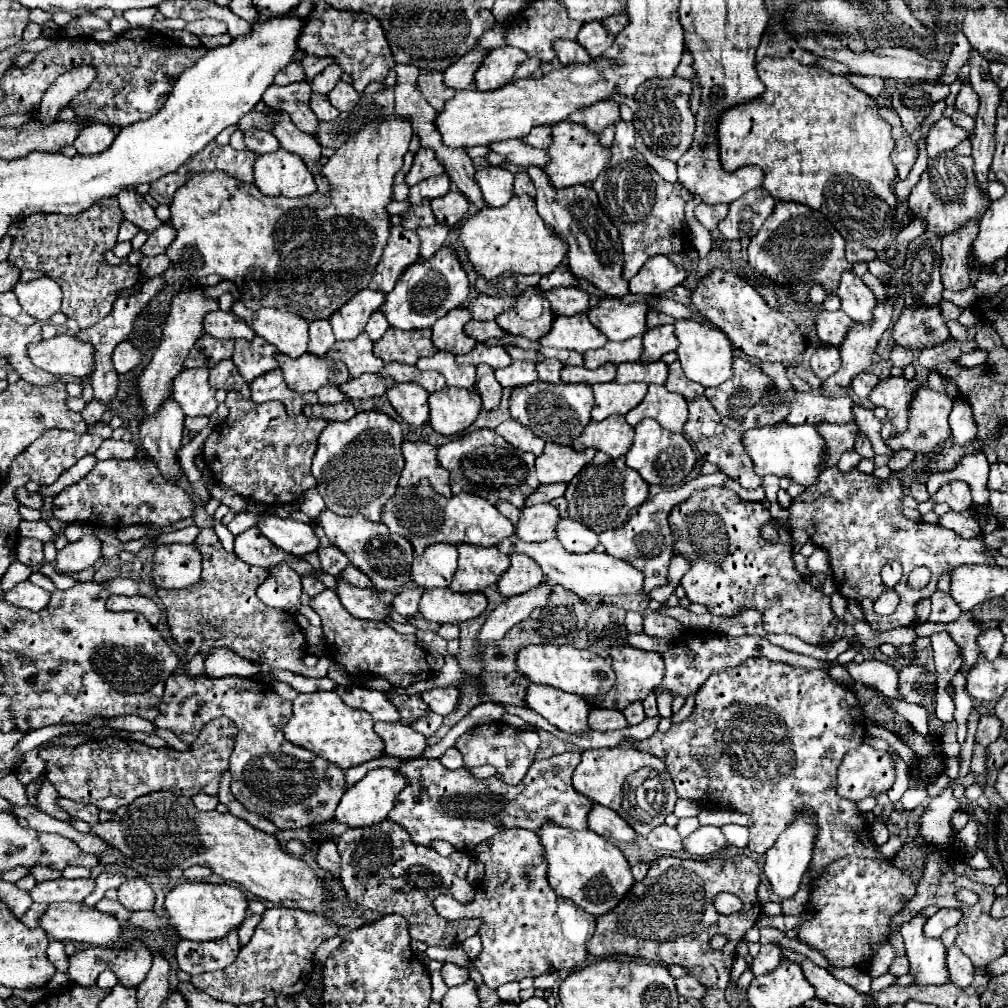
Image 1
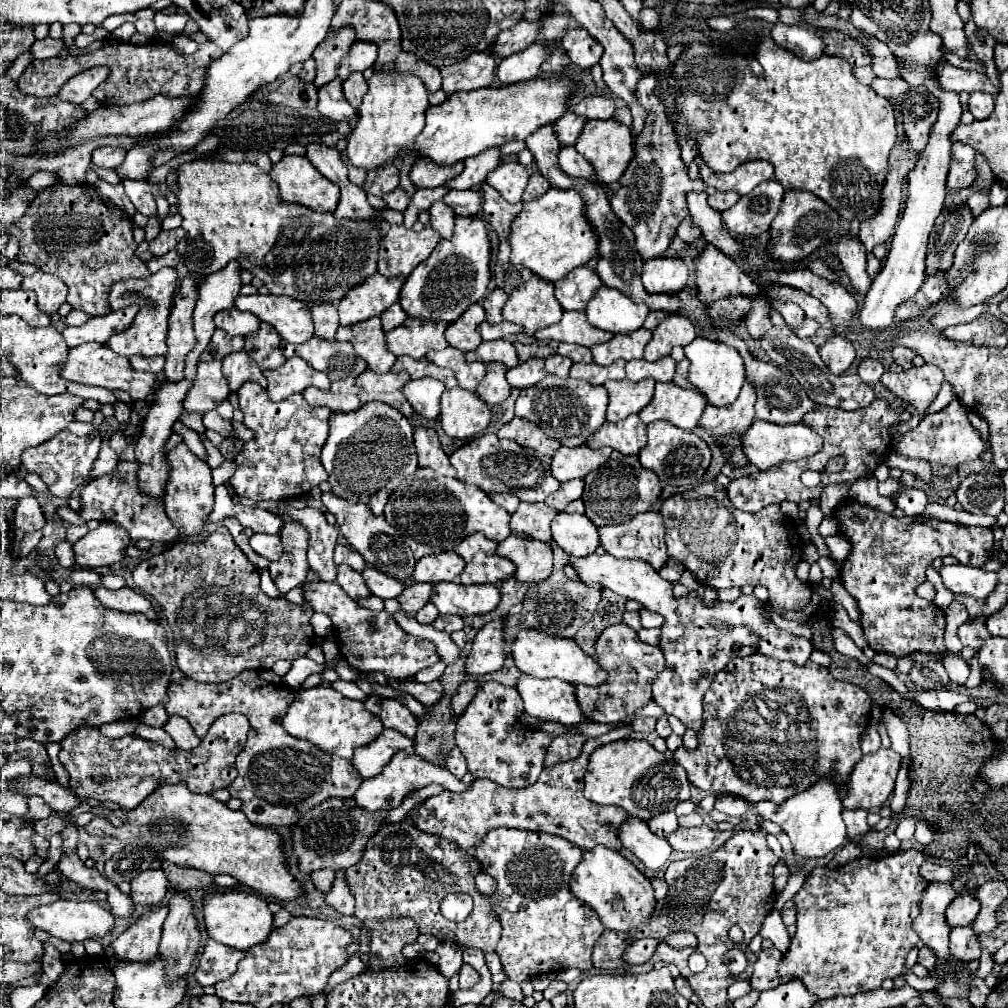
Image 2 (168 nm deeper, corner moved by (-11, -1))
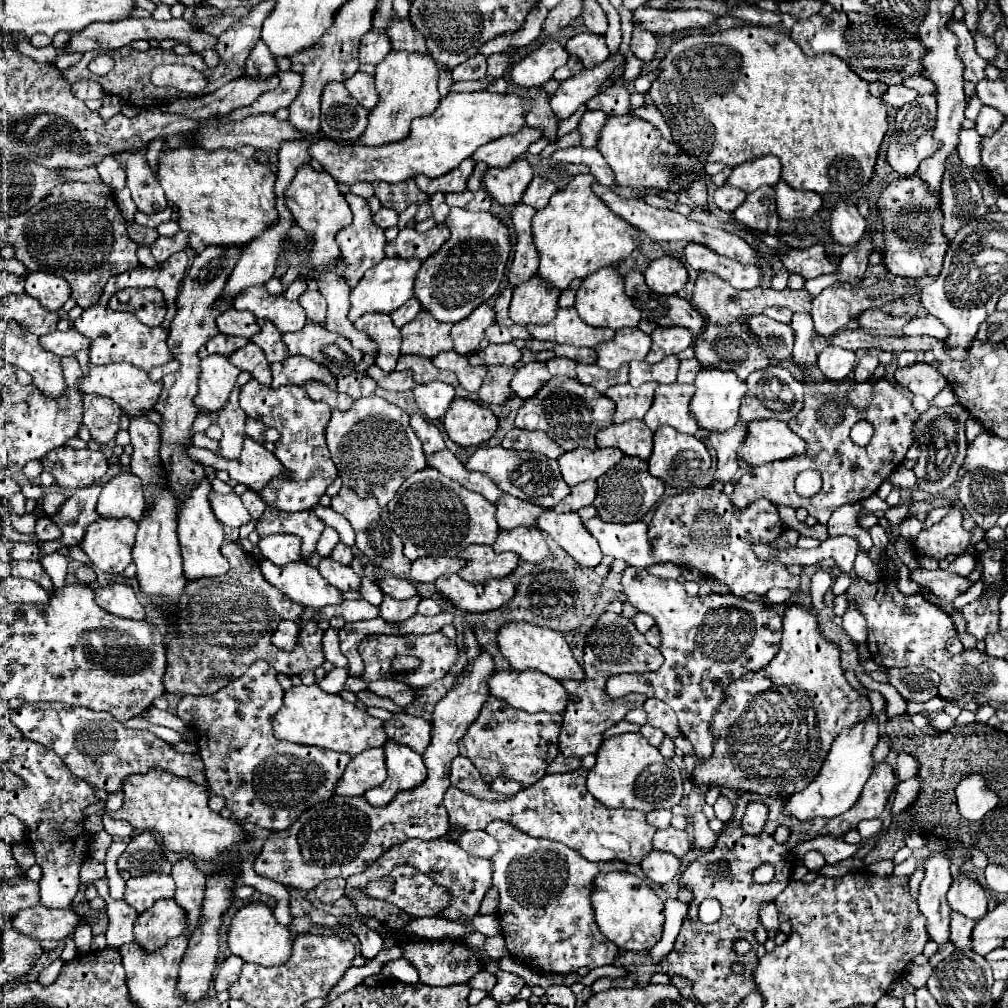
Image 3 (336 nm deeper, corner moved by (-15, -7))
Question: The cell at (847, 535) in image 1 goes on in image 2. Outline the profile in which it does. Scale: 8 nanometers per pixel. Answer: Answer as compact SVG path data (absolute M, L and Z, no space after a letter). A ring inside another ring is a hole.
M845 499L835 513L841 521L839 531L849 537L853 545L845 567L839 571L841 581L847 593L857 601L869 647L875 653L891 653L895 657L907 657L919 651L945 659L949 653L943 641L945 613L935 603L919 599L915 587L925 581L925 569L937 557L953 555L963 565L983 565L995 549L993 531L937 521L924 515L895 519L849 499Z

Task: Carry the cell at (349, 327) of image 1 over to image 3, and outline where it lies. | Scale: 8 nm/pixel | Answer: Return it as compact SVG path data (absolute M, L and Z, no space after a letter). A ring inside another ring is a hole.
M383 259L379 265L371 267L363 279L357 283L355 289L351 289L351 309L349 319L355 321L363 317L365 313L391 313L397 307L401 307L407 299L413 297L413 283L415 275L421 267L421 261L405 261L405 259Z

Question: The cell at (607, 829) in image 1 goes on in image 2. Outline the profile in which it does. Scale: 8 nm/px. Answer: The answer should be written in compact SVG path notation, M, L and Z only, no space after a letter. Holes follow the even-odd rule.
M631 819L623 825L621 841L623 847L629 849L651 871L665 867L673 851L671 845L663 837L653 835L651 829L647 829L647 823L641 819Z

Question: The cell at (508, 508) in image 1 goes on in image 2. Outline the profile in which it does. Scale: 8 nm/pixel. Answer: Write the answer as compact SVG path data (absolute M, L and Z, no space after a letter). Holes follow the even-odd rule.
M489 493L489 497L509 513L513 513L515 507L519 505L519 499L513 493Z

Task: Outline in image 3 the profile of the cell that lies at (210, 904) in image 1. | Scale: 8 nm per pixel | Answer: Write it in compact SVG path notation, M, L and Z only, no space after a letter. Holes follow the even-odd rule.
M247 903L241 909L237 909L237 913L231 919L229 925L229 933L227 933L227 943L233 955L241 957L247 963L257 963L263 967L271 967L271 965L283 965L289 955L291 955L291 933L285 925L277 923L273 917L273 911L263 905L263 903Z

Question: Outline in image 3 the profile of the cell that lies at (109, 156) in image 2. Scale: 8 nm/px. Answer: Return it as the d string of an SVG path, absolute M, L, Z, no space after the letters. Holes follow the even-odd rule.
M113 155L103 159L103 163L97 165L97 171L99 171L103 183L111 185L111 189L119 191L119 189L125 187L125 167Z

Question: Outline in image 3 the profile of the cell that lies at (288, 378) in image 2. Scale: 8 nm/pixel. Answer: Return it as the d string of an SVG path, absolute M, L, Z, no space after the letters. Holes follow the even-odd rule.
M289 357L281 363L273 363L271 365L271 373L273 373L273 389L275 387L283 387L283 385L303 385L307 381L321 381L327 387L335 389L337 379L319 363L315 363L313 359L303 359L303 357Z

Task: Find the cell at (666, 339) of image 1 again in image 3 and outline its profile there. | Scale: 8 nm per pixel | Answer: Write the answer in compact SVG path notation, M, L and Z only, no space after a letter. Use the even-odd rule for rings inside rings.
M657 327L651 333L651 339L653 345L645 357L647 363L657 363L669 355L677 355L695 343L695 337L685 327Z

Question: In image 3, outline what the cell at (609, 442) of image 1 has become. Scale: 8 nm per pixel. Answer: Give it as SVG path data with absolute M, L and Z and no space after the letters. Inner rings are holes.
M625 421L621 425L609 425L597 435L597 447L615 447L629 457L649 459L653 451L653 433L643 421Z

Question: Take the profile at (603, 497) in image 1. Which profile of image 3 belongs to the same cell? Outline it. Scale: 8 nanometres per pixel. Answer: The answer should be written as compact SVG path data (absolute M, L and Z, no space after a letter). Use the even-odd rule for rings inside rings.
M623 457L607 475L597 479L597 497L593 501L597 515L609 523L635 523L645 517L645 513L661 499L665 485L647 471L647 463L637 457Z

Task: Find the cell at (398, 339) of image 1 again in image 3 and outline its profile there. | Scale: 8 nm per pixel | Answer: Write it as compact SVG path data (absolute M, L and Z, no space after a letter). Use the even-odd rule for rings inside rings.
M421 311L407 327L401 329L401 353L435 357L439 351L451 351L453 341L449 337L453 323L439 323L427 311Z

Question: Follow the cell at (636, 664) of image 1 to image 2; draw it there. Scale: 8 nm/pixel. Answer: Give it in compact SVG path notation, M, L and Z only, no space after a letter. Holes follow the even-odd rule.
M625 623L609 625L595 641L597 663L607 671L607 681L599 687L575 685L575 699L581 707L585 721L619 723L623 717L635 713L651 699L651 681L665 669L665 659L659 647L647 645L637 637L637 631Z

